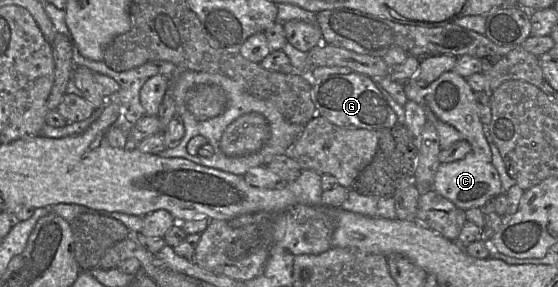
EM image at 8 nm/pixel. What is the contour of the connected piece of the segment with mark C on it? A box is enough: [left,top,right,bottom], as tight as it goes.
[433,152,503,211]

